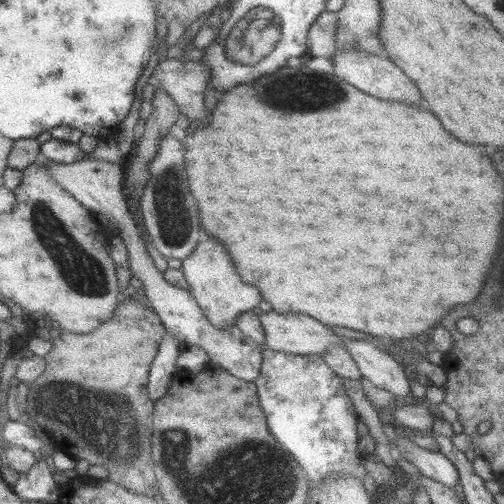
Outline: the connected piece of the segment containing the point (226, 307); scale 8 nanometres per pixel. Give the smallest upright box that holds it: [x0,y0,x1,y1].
[180,236,263,329]

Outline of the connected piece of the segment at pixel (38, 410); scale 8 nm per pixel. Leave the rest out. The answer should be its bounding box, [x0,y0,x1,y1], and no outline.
[25,297,167,498]

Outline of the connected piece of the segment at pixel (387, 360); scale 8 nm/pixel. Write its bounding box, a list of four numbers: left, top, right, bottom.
[345,339,410,398]

